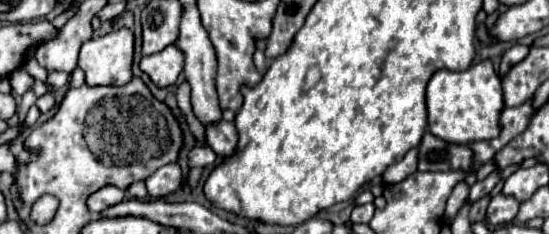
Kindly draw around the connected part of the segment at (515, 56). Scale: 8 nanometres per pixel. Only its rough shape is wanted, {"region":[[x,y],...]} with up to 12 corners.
{"region":[[513,45],[501,59],[499,77],[503,79],[513,65],[529,53],[525,45]]}

